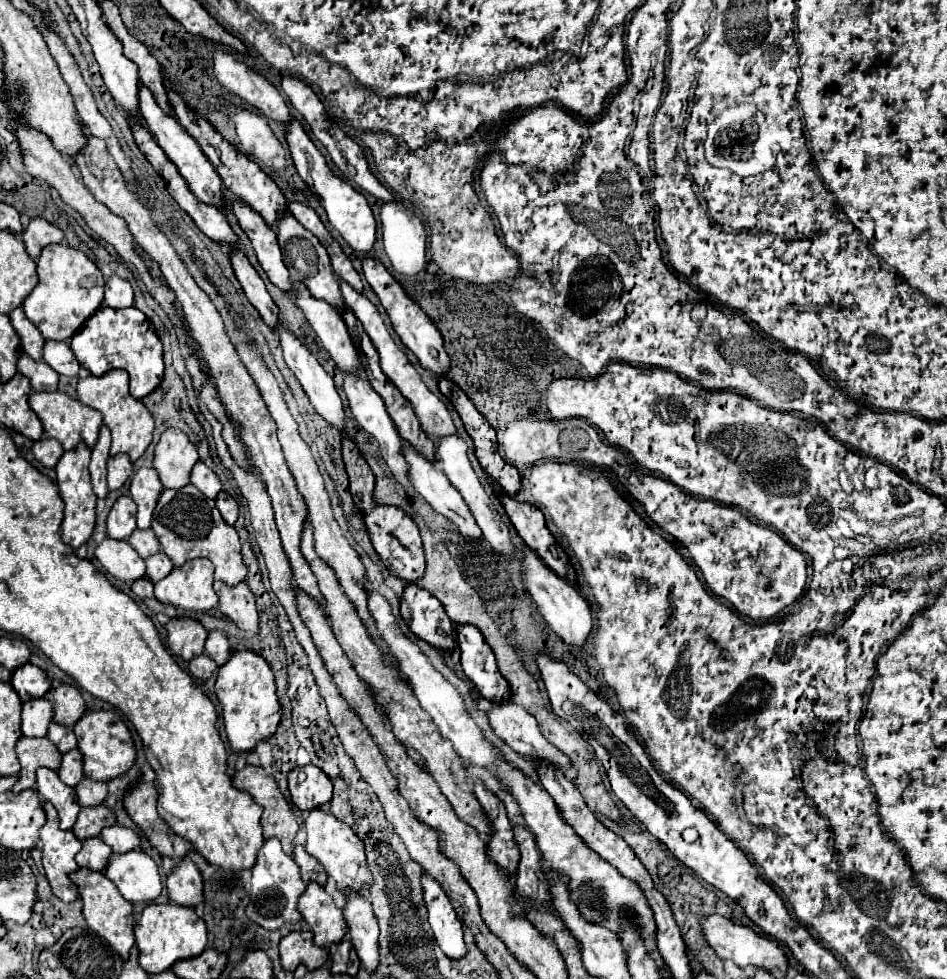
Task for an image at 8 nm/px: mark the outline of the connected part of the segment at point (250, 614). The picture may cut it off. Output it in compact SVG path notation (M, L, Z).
M215 582L215 594L219 596L219 610L231 618L241 630L255 634L257 632L257 608L255 608L255 596L249 590L247 582L239 582L235 586L229 586L225 582Z

